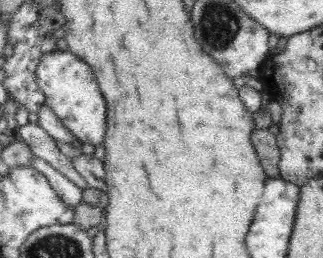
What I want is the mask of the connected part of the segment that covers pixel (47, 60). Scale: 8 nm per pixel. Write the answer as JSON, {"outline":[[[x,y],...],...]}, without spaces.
{"outline":[[[55,50],[41,56],[35,75],[45,95],[45,104],[51,107],[63,126],[68,128],[81,144],[103,146],[107,128],[107,104],[98,88],[95,74],[87,63],[68,50]]]}

